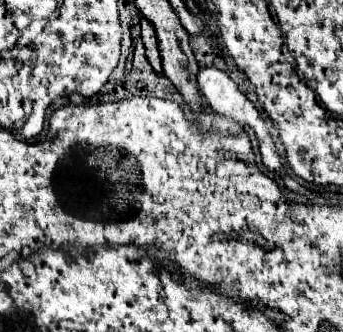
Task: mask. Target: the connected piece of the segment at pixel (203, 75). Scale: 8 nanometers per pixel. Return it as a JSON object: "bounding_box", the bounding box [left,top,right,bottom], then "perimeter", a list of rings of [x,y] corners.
{"bounding_box":[197,66,283,170],"perimeter":[[[211,66],[211,68],[201,68],[201,70],[199,70],[199,76],[197,76],[197,82],[199,82],[199,90],[201,90],[201,94],[205,96],[207,104],[209,104],[217,114],[221,114],[221,116],[225,116],[225,118],[229,118],[229,120],[233,120],[233,122],[237,122],[237,124],[245,124],[245,126],[251,126],[251,128],[253,128],[253,132],[257,134],[257,140],[259,140],[259,152],[261,152],[261,158],[263,158],[265,168],[269,168],[269,170],[279,170],[279,168],[283,168],[283,166],[281,166],[281,156],[279,156],[279,152],[277,152],[277,148],[275,148],[275,142],[273,142],[273,138],[271,138],[271,120],[263,118],[263,116],[257,112],[257,108],[245,98],[245,94],[239,92],[239,88],[235,86],[235,82],[233,82],[223,70],[213,68],[213,66]]]}

